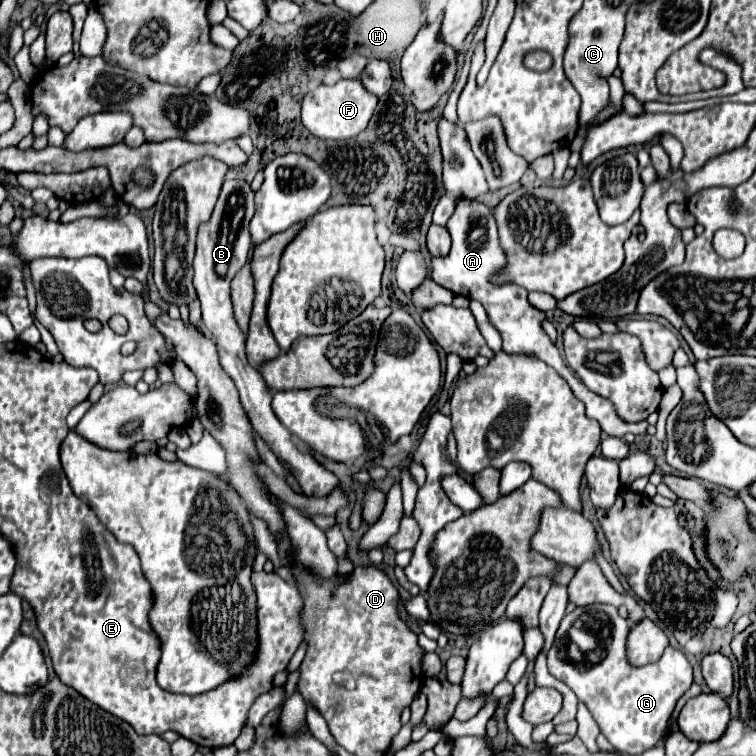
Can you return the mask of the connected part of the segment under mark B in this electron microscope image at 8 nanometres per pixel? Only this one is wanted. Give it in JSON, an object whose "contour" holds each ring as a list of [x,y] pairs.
{"contour":[[[225,180],[211,220],[199,228],[197,254],[195,254],[195,262],[193,262],[193,270],[195,270],[193,284],[195,284],[199,300],[201,300],[205,330],[217,344],[219,362],[223,364],[223,370],[231,376],[231,380],[235,382],[241,404],[243,404],[245,412],[249,414],[253,428],[271,446],[275,456],[281,458],[291,468],[291,472],[295,474],[295,478],[299,480],[299,484],[307,496],[327,496],[337,488],[337,476],[333,472],[325,470],[319,462],[315,462],[315,458],[311,454],[297,450],[297,446],[291,442],[289,430],[279,422],[279,418],[271,410],[271,390],[263,382],[261,374],[255,368],[251,368],[251,364],[247,362],[247,354],[243,348],[245,336],[233,318],[229,284],[231,284],[233,276],[241,270],[241,266],[247,262],[247,256],[251,250],[249,222],[253,216],[253,194],[255,192],[251,190],[251,186],[247,182]]]}

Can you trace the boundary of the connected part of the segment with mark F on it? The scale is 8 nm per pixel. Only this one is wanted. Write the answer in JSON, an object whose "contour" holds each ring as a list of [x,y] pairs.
{"contour":[[[339,80],[333,86],[317,86],[315,90],[307,92],[303,98],[301,120],[305,128],[323,140],[347,140],[361,134],[367,128],[369,118],[377,108],[377,96],[367,92],[361,80]]]}

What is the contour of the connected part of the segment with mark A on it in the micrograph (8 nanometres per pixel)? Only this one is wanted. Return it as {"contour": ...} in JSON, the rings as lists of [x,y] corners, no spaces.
{"contour":[[[457,200],[455,204],[455,212],[451,214],[451,220],[447,222],[447,230],[453,238],[453,246],[449,256],[445,258],[433,258],[431,262],[431,270],[433,270],[433,280],[439,282],[441,286],[449,288],[451,292],[465,296],[465,298],[473,298],[479,300],[485,310],[487,310],[487,318],[489,322],[499,330],[501,338],[503,338],[503,350],[509,354],[527,354],[533,356],[537,360],[543,360],[545,364],[549,364],[551,368],[555,368],[559,372],[559,376],[563,376],[567,380],[567,384],[571,386],[573,394],[585,404],[585,414],[593,420],[597,420],[601,424],[601,430],[609,436],[625,436],[627,432],[633,432],[635,436],[645,434],[647,430],[647,422],[623,422],[617,414],[615,408],[609,400],[601,398],[599,394],[591,392],[577,376],[575,372],[571,372],[571,368],[567,368],[567,364],[563,362],[559,350],[555,348],[555,344],[551,342],[551,338],[545,334],[541,322],[545,318],[543,312],[537,312],[529,300],[527,300],[527,290],[519,288],[517,284],[501,284],[495,286],[491,282],[493,276],[501,274],[507,258],[505,252],[499,244],[499,234],[497,234],[497,224],[495,224],[495,216],[493,210],[489,206],[485,206],[483,202],[477,200]]]}

